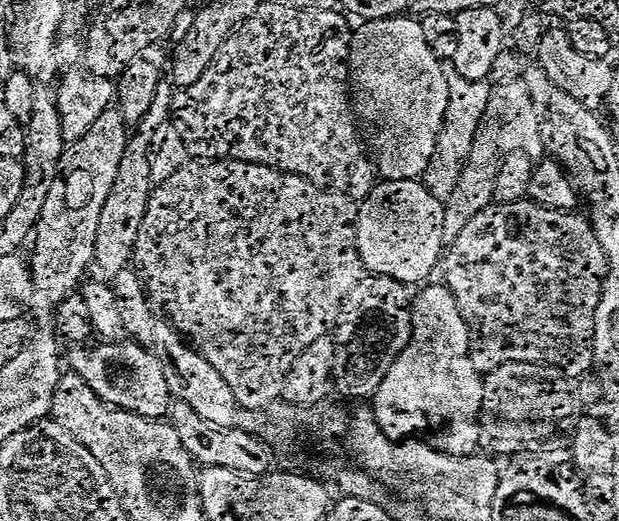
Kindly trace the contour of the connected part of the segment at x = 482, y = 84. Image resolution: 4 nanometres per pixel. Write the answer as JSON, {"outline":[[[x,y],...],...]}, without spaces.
{"outline":[[[458,61],[448,62],[447,72],[451,74],[449,117],[445,117],[445,125],[441,125],[441,137],[437,137],[433,157],[429,157],[429,165],[422,173],[422,178],[427,180],[428,185],[440,193],[446,193],[457,181],[458,174],[465,165],[466,154],[470,151],[473,137],[476,136],[478,126],[481,125],[481,117],[485,117],[489,97],[495,88],[495,83],[490,78],[478,79],[465,73],[465,69]]]}

